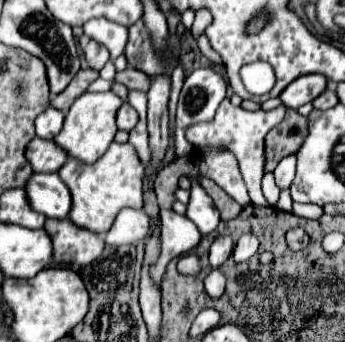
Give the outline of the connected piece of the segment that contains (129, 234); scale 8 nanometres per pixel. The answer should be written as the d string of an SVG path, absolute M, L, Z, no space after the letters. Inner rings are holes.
M126 208L118 214L114 226L104 234L108 246L122 246L122 244L138 244L150 232L150 218L144 210Z

